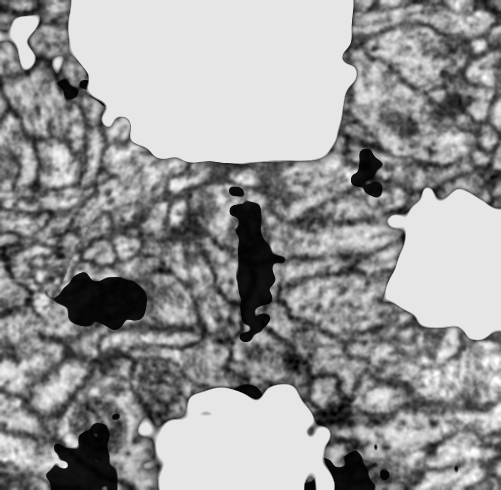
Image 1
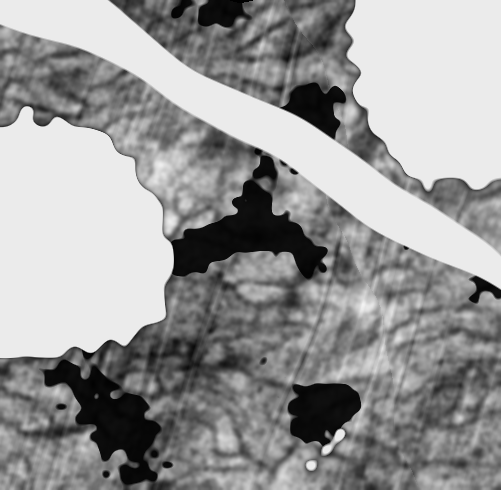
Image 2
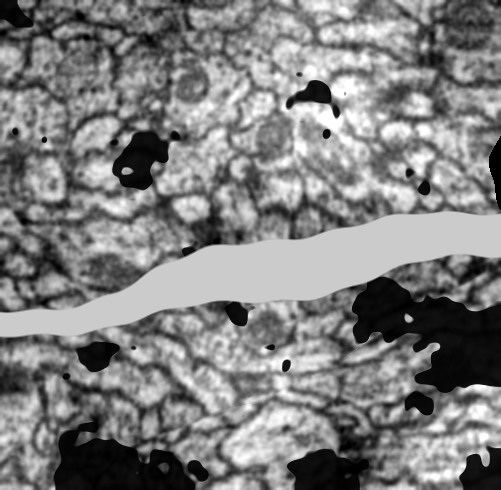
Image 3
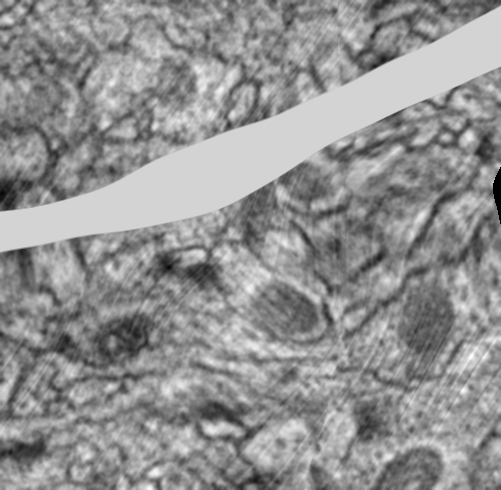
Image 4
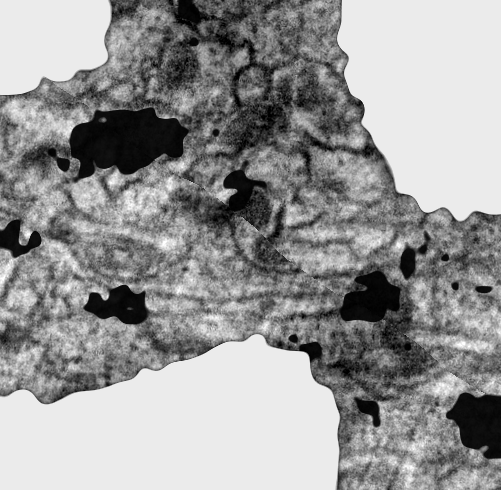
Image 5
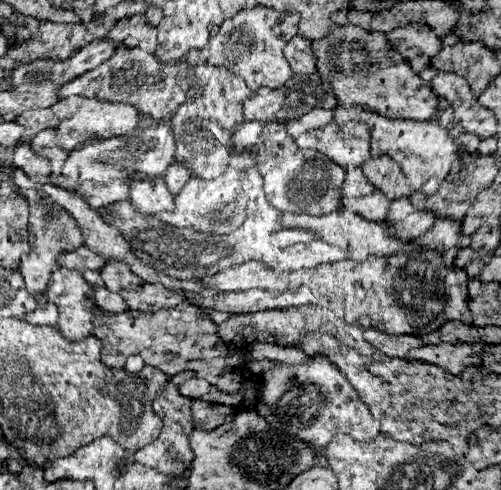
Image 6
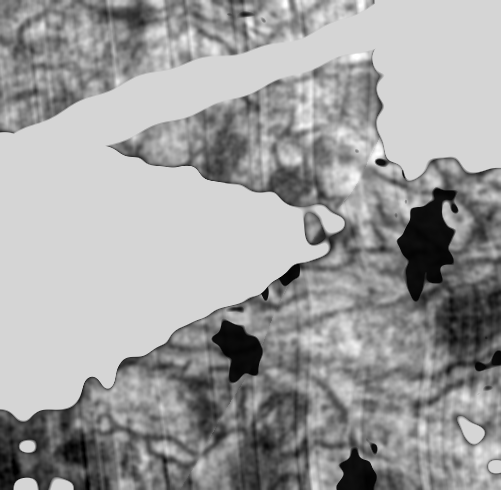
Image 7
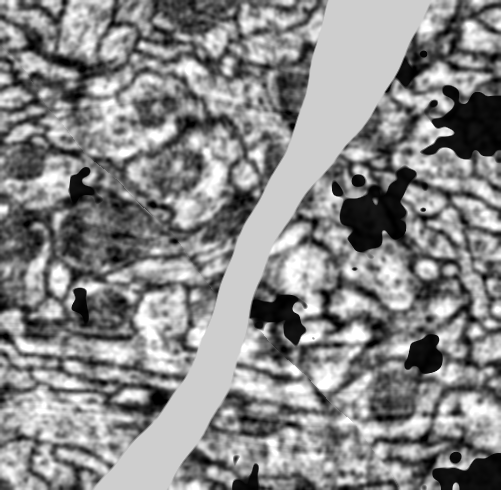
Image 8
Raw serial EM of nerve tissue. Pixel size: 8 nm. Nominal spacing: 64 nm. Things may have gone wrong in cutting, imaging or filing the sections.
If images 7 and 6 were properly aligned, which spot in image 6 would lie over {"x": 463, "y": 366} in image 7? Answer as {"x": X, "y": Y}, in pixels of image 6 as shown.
{"x": 420, "y": 334}

